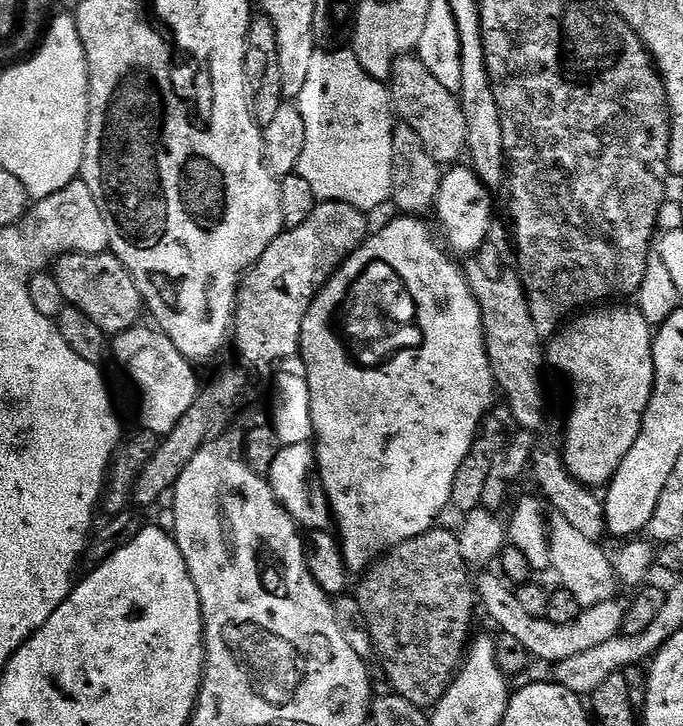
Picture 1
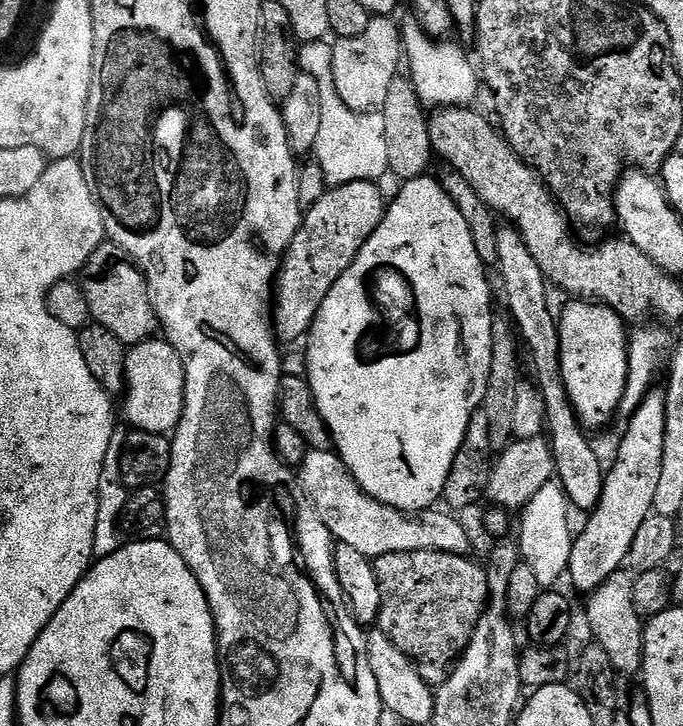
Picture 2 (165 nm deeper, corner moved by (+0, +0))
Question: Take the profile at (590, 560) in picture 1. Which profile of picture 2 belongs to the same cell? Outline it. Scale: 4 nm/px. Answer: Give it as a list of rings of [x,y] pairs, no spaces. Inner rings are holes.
[[[621,570],[613,574],[602,586],[598,586],[587,597],[588,628],[592,631],[591,639],[606,650],[610,662],[616,667],[621,677],[632,676],[644,667],[644,626],[645,621],[634,610],[634,576],[631,571]]]

